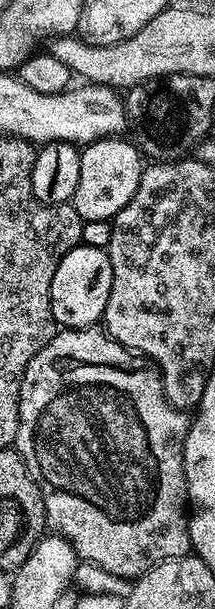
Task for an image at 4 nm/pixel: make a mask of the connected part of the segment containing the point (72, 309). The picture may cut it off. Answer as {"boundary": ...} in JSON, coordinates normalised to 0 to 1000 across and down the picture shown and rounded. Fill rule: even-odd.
{"boundary":[[[381,399],[340,406],[340,412],[298,419],[284,432],[265,432],[265,445],[247,445],[237,502],[260,535],[293,540],[419,540],[447,530],[474,529],[521,471],[526,438],[512,414]]]}

